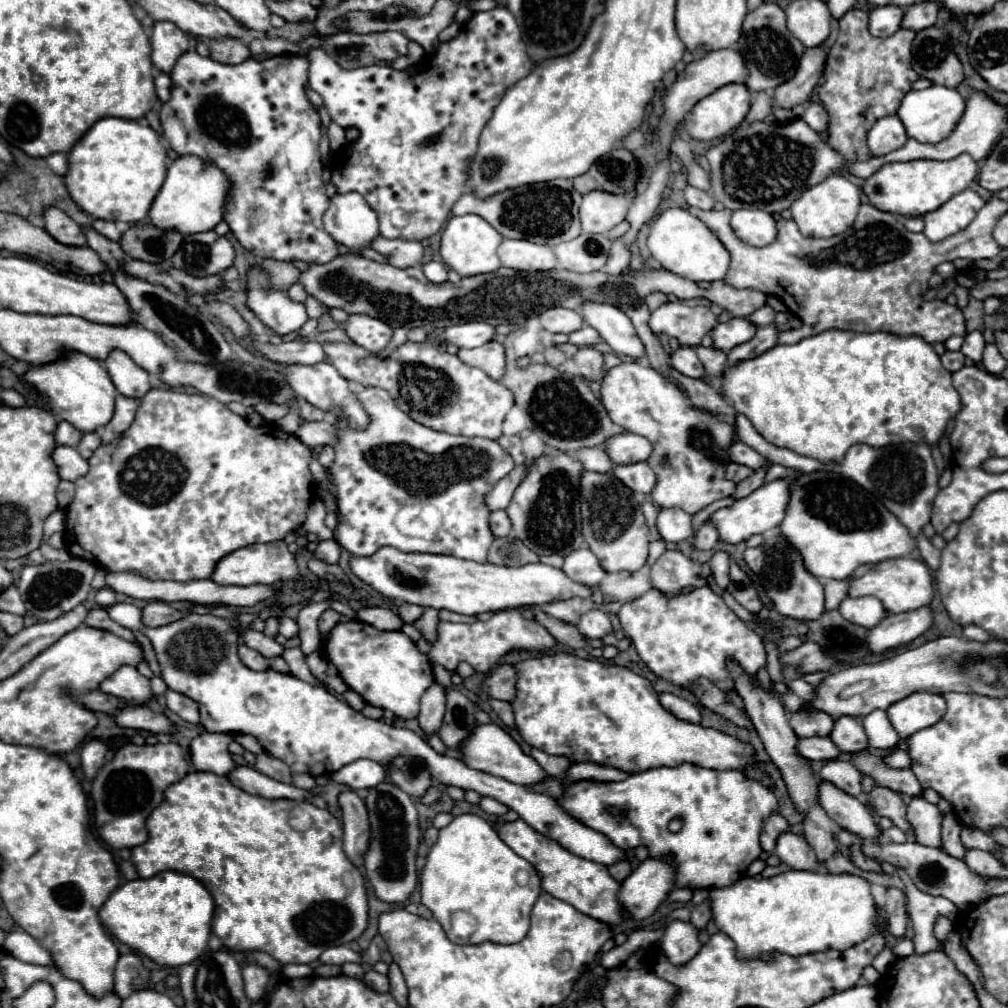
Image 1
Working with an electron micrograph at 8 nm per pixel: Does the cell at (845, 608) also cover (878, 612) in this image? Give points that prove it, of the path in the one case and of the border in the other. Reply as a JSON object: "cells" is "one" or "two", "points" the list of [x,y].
{"cells":"one","points":[[862,613]]}

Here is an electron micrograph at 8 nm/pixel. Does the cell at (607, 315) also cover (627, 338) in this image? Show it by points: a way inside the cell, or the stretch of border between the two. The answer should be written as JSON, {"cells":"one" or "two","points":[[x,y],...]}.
{"cells":"one","points":[[621,340]]}

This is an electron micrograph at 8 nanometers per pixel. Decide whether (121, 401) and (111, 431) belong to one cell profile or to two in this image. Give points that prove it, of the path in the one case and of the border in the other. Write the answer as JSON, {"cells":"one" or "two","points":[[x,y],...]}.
{"cells":"one","points":[[122,416]]}

